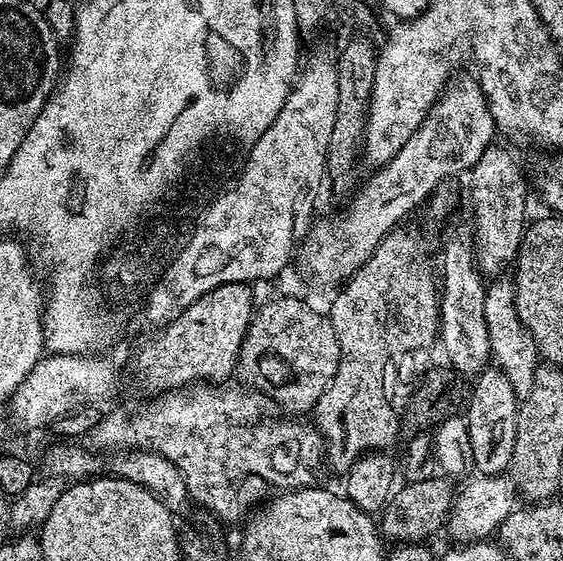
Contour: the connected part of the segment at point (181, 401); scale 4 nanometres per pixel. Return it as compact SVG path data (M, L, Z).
M190 385L178 387L175 391L162 391L152 397L145 397L134 407L117 407L110 415L101 415L96 426L89 432L87 443L98 452L117 453L122 449L153 451L162 455L179 469L194 504L202 503L213 515L233 523L248 516L254 510L253 502L261 491L278 487L278 492L299 491L310 486L323 464L325 442L312 422L301 423L300 418L290 417L282 412L274 399L268 399L263 392L229 385Z

